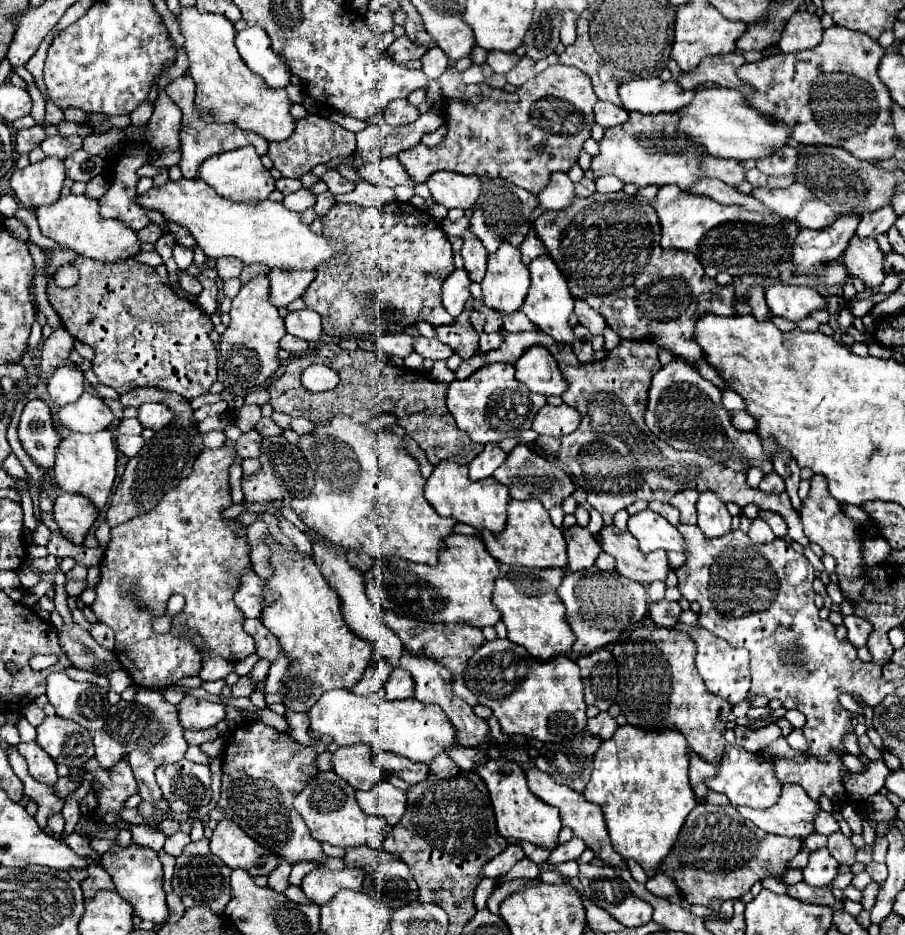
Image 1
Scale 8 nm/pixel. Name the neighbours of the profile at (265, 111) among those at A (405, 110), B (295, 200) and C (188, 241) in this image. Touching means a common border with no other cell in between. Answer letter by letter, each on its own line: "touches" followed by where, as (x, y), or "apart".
A: apart
B: apart
C: apart

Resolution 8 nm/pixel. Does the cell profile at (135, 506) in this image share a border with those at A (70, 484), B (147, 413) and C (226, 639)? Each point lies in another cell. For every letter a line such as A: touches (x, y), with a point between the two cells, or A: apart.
A: touches (108, 499)
B: touches (163, 404)
C: touches (164, 494)

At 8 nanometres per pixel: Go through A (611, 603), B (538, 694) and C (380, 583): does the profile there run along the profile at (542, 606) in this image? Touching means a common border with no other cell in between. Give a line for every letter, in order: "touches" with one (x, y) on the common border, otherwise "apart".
A: touches (565, 611)
B: touches (534, 656)
C: touches (492, 593)

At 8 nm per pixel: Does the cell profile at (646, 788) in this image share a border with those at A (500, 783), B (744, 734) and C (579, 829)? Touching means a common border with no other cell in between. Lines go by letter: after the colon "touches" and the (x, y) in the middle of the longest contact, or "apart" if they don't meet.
A: apart
B: apart
C: touches (604, 825)

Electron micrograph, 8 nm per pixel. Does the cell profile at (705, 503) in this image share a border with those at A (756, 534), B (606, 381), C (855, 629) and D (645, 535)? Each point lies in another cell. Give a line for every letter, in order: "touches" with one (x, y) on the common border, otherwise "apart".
A: apart
B: touches (716, 493)
C: apart
D: apart

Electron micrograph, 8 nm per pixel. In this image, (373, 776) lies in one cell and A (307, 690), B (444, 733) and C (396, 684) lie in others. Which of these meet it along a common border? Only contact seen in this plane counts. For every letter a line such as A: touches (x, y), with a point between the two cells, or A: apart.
A: apart
B: touches (361, 743)
C: apart

